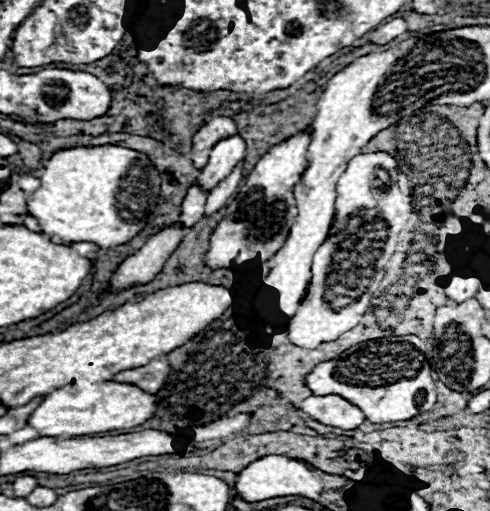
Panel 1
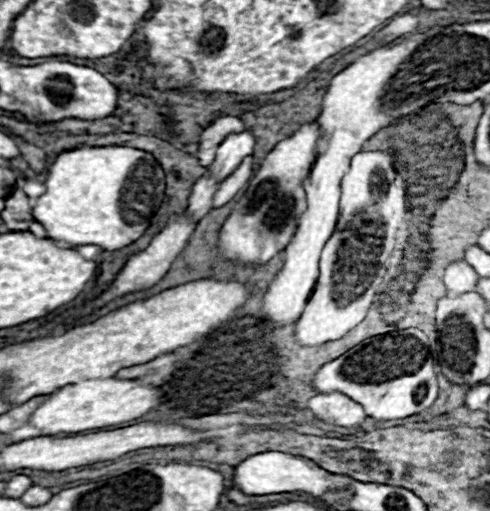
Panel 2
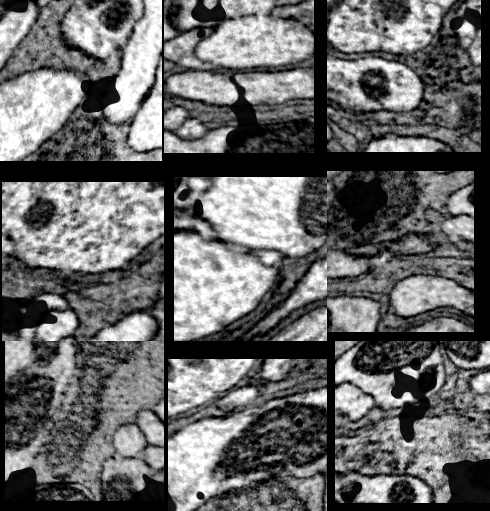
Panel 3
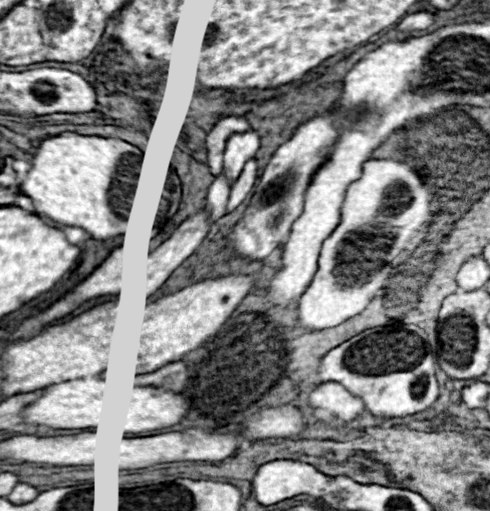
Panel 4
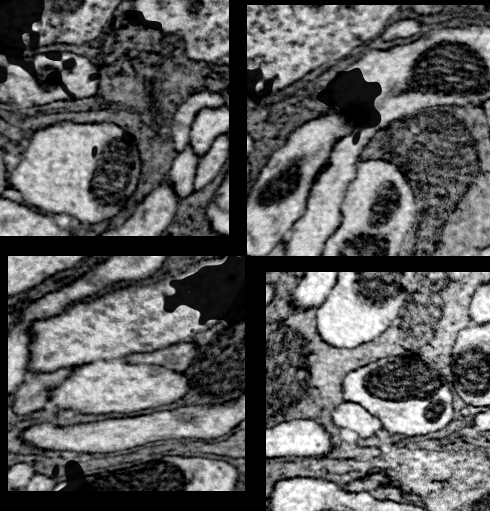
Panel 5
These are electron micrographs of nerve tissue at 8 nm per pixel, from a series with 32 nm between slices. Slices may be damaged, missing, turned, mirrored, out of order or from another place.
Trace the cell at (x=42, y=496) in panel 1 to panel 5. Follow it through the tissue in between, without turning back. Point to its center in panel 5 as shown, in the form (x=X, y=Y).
(x=41, y=484)

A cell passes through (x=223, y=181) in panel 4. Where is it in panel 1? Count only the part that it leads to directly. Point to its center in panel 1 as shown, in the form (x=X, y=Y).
(x=192, y=211)

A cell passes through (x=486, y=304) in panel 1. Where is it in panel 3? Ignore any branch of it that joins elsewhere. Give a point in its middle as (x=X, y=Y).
(x=156, y=457)

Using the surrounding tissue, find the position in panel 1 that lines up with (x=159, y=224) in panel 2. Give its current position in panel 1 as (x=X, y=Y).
(x=154, y=225)

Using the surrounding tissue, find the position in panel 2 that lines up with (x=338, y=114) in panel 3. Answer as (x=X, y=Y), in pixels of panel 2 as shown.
(x=22, y=127)

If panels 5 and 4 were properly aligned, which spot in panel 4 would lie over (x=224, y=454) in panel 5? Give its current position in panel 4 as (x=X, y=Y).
(x=228, y=477)

